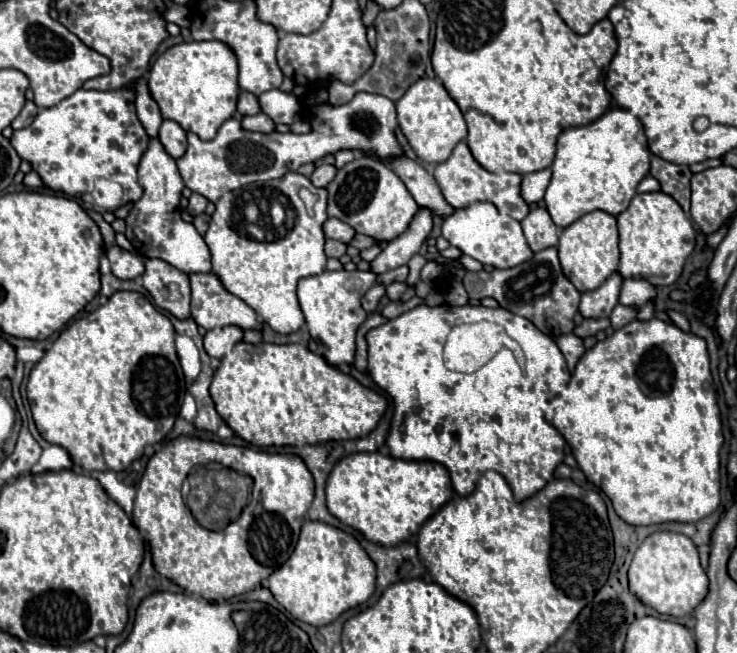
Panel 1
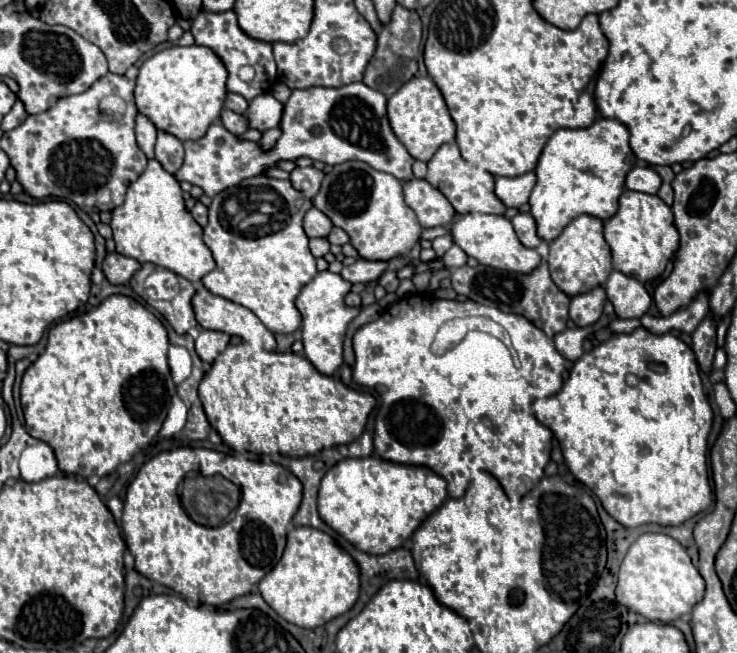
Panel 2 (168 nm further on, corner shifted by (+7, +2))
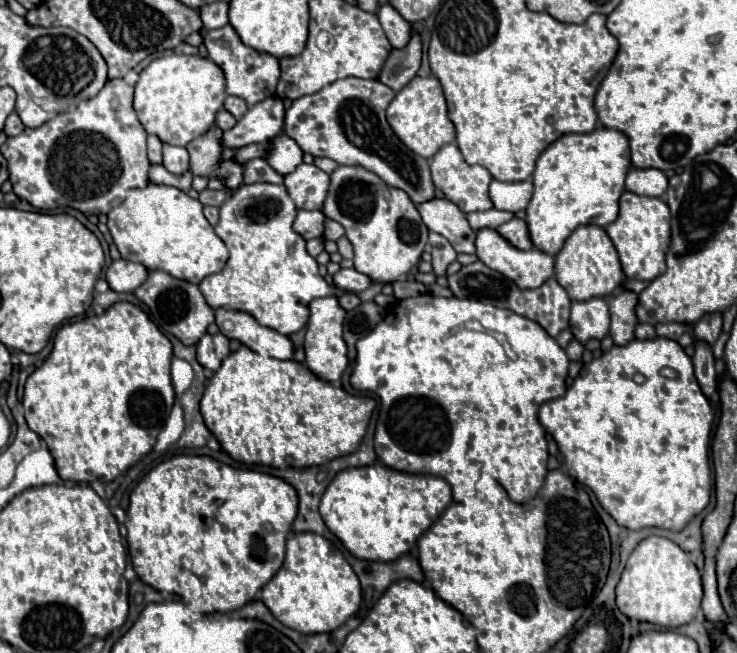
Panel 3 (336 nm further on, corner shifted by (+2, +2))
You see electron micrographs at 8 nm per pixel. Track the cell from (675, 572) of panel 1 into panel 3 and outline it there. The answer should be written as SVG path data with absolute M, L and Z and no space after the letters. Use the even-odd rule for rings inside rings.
M649 536L629 556L617 584L617 608L635 620L665 628L677 628L693 620L703 598L703 584L697 566L667 538Z

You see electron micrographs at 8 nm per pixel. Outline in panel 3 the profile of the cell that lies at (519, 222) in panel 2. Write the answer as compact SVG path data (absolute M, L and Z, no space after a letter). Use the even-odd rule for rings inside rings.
M511 218L509 222L501 224L497 230L501 232L501 236L505 236L519 250L531 250L533 248L533 242L529 238L529 228L527 228L527 222L525 220Z

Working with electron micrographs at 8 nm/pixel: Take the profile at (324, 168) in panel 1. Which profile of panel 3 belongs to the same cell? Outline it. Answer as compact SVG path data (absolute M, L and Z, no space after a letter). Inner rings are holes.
M301 164L285 176L285 188L299 210L321 210L329 188L329 176L315 164Z

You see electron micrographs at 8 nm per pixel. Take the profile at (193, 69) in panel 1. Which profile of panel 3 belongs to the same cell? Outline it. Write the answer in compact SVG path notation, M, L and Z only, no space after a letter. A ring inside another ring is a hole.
M169 52L155 58L135 84L135 112L149 134L159 136L167 144L187 146L191 140L203 136L213 124L215 114L225 102L225 74L213 60L201 54L185 56Z

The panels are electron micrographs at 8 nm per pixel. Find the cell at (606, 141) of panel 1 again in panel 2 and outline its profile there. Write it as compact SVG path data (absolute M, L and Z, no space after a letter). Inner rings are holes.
M598 118L588 128L560 128L544 146L536 164L536 186L530 194L530 214L536 220L538 236L552 242L580 214L608 220L618 210L626 174L636 166L628 144L628 130L616 120Z

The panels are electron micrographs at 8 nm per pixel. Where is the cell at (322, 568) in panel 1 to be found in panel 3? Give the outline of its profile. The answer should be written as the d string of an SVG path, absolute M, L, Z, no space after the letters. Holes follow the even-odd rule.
M299 532L287 540L287 556L279 572L263 586L263 602L289 628L305 634L331 632L361 606L361 584L341 550L315 532Z

